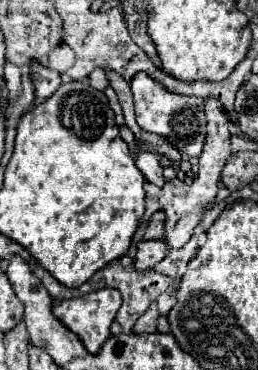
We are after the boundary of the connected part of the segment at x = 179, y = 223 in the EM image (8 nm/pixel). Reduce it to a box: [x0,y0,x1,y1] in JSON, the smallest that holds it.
[160,96,230,248]

